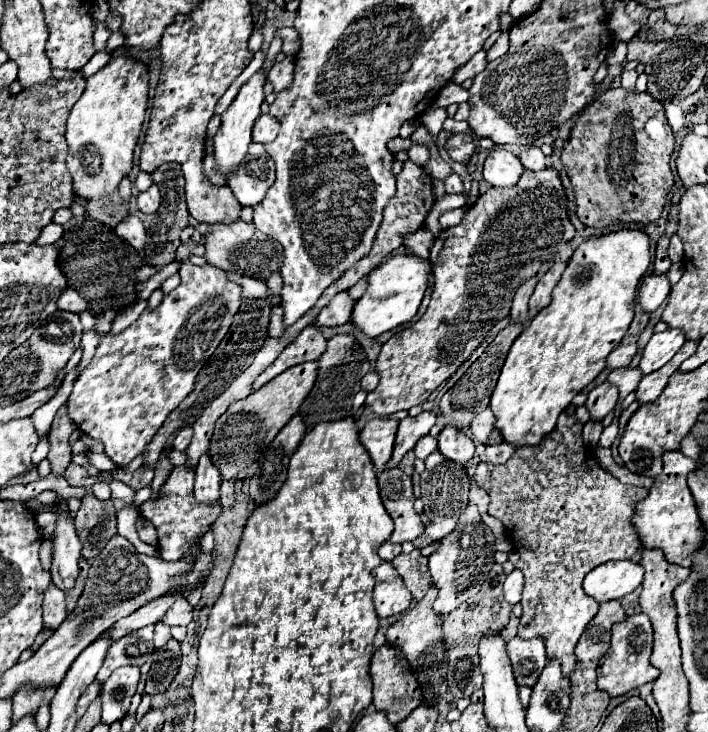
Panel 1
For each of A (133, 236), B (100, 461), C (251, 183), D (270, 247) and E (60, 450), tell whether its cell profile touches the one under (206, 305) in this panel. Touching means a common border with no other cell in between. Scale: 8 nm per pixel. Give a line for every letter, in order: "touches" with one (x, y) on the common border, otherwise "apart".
A: apart
B: touches (111, 459)
C: apart
D: touches (216, 266)
E: touches (69, 417)

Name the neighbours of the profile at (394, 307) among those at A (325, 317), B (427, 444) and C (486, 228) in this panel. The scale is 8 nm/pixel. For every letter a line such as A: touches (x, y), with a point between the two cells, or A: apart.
A: touches (352, 310)
B: apart
C: touches (430, 266)

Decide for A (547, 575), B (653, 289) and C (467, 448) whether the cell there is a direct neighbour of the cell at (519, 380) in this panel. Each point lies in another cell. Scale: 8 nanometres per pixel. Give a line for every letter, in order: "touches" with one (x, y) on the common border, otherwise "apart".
A: touches (545, 435)
B: touches (638, 286)
C: apart

